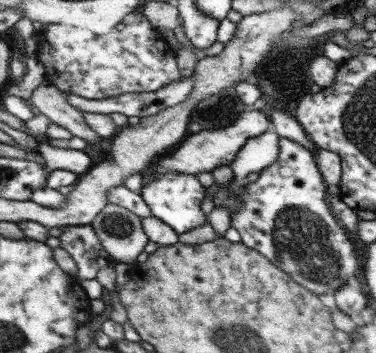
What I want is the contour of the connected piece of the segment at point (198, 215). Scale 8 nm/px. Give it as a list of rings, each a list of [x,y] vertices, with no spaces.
[[[166,172],[166,175],[156,175],[156,179],[143,185],[138,193],[141,195],[143,203],[149,207],[151,214],[176,234],[186,233],[186,231],[206,222],[207,216],[201,210],[206,191],[194,175],[184,175],[180,172]]]

